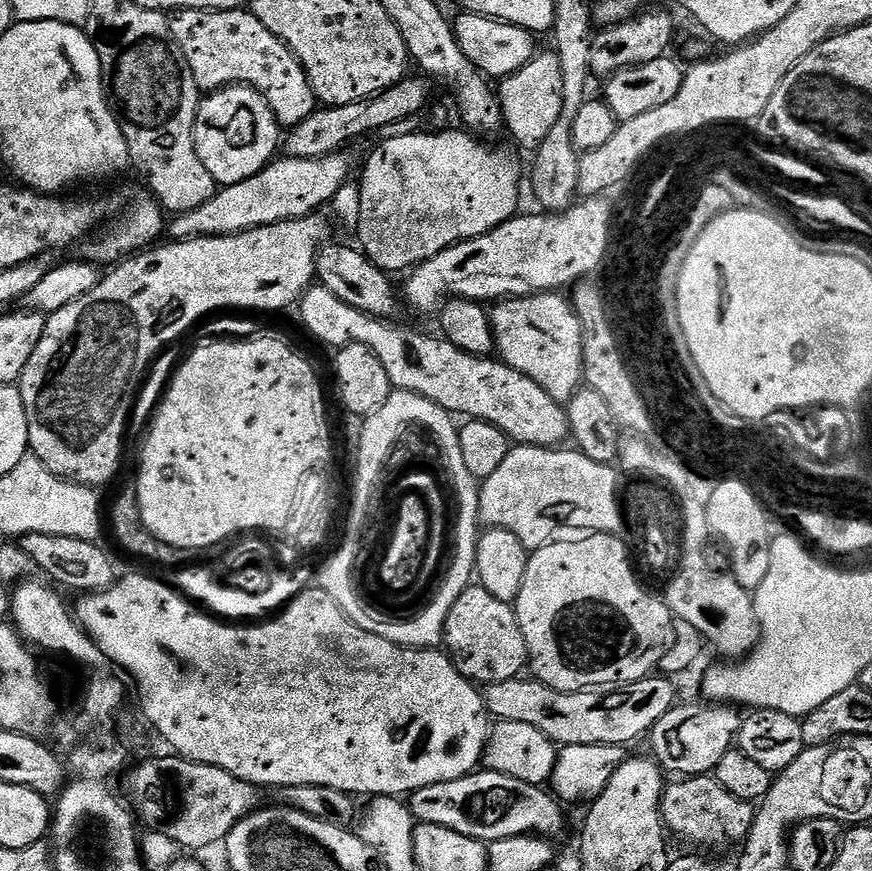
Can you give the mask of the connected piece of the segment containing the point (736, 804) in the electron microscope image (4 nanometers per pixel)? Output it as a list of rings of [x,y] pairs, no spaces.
[[[715,775],[689,776],[681,779],[680,784],[669,783],[664,789],[664,797],[660,803],[660,812],[664,815],[664,826],[669,833],[677,832],[684,840],[692,844],[736,844],[748,839],[748,832],[752,829],[754,817],[753,805],[745,800],[734,798],[730,790],[722,790]]]

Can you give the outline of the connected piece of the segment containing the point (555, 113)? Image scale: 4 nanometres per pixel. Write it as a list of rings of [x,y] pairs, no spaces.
[[[537,51],[534,57],[522,70],[505,76],[498,84],[498,95],[500,97],[500,109],[504,115],[504,128],[524,148],[535,150],[542,142],[546,142],[546,134],[558,126],[558,118],[562,114],[562,62],[558,62],[555,51]]]

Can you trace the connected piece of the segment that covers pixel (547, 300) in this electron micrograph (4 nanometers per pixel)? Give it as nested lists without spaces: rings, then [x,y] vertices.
[[[539,292],[537,296],[517,296],[493,303],[492,339],[499,359],[518,374],[526,374],[550,398],[567,402],[582,388],[584,379],[584,328],[576,310],[563,295]]]

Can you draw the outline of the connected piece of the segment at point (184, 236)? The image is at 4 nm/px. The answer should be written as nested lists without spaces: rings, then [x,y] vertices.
[[[341,150],[323,156],[320,160],[308,158],[281,158],[273,159],[254,178],[246,178],[246,182],[238,182],[221,187],[210,202],[206,202],[193,212],[181,212],[175,217],[176,220],[167,225],[166,232],[173,241],[193,240],[199,236],[233,236],[246,230],[254,230],[262,226],[270,226],[287,220],[301,220],[307,216],[319,213],[320,207],[331,205],[333,198],[342,190],[344,184],[349,183],[352,172],[352,160],[348,157],[347,151]]]

